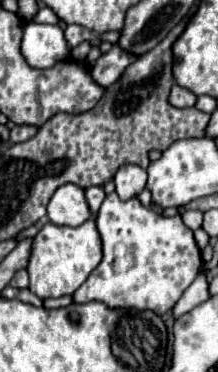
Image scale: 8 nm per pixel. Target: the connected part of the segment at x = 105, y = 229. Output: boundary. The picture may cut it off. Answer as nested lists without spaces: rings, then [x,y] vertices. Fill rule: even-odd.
[[[116,192],[108,194],[96,214],[96,224],[102,236],[104,258],[88,280],[74,292],[74,304],[96,300],[112,310],[152,310],[162,316],[178,302],[202,266],[194,232],[182,222],[182,216],[176,214],[164,218],[162,214],[142,206],[138,196],[120,200]]]

